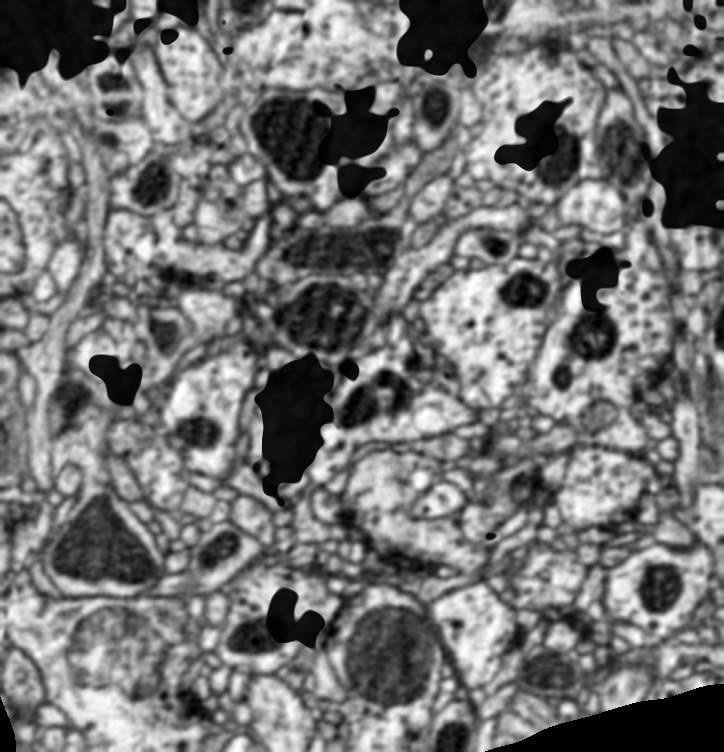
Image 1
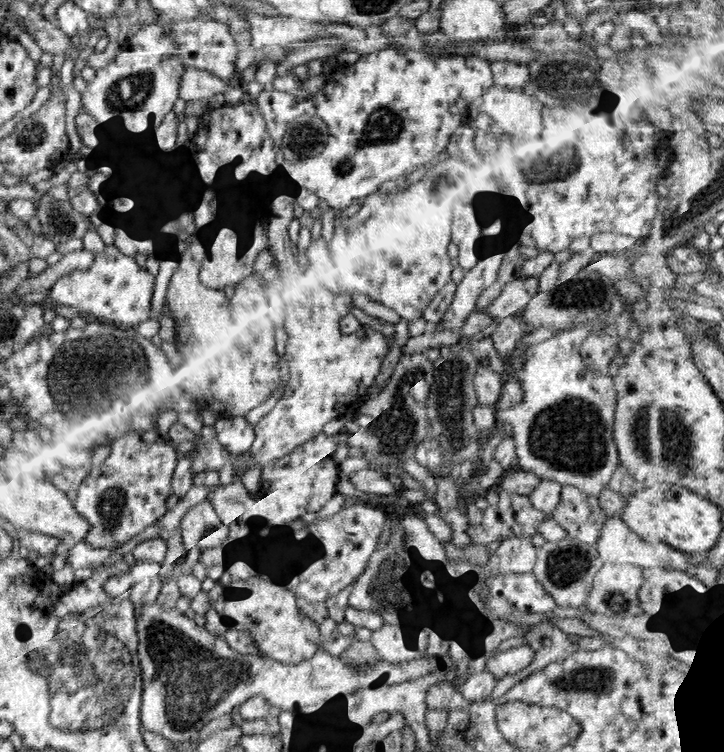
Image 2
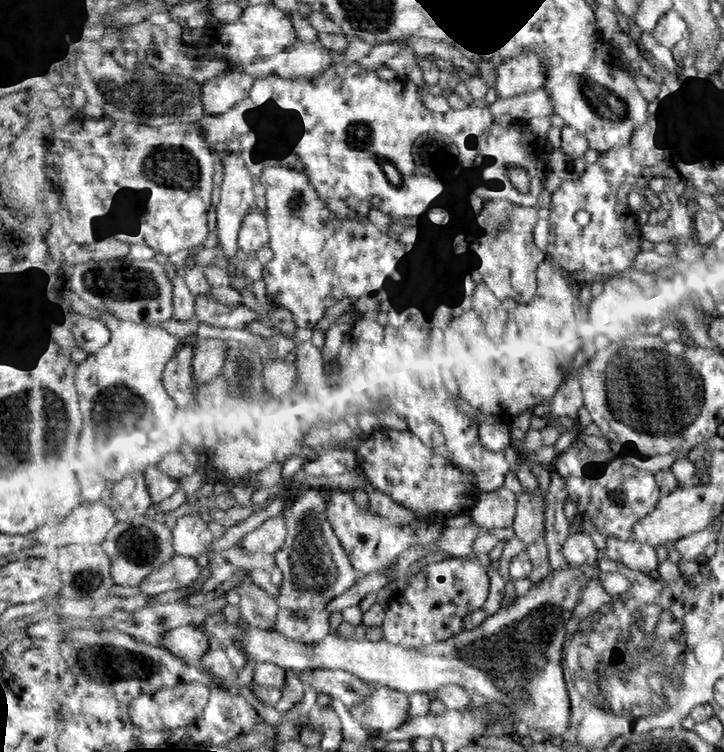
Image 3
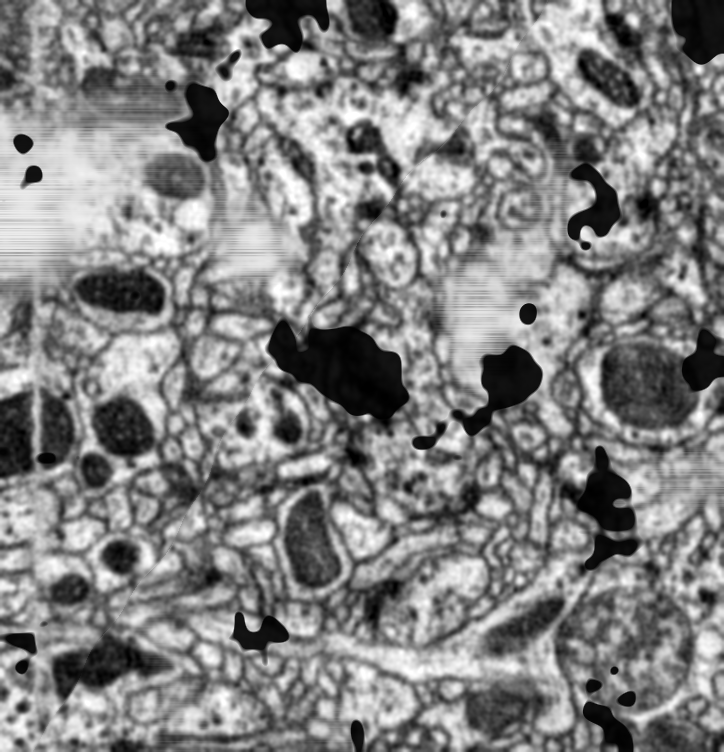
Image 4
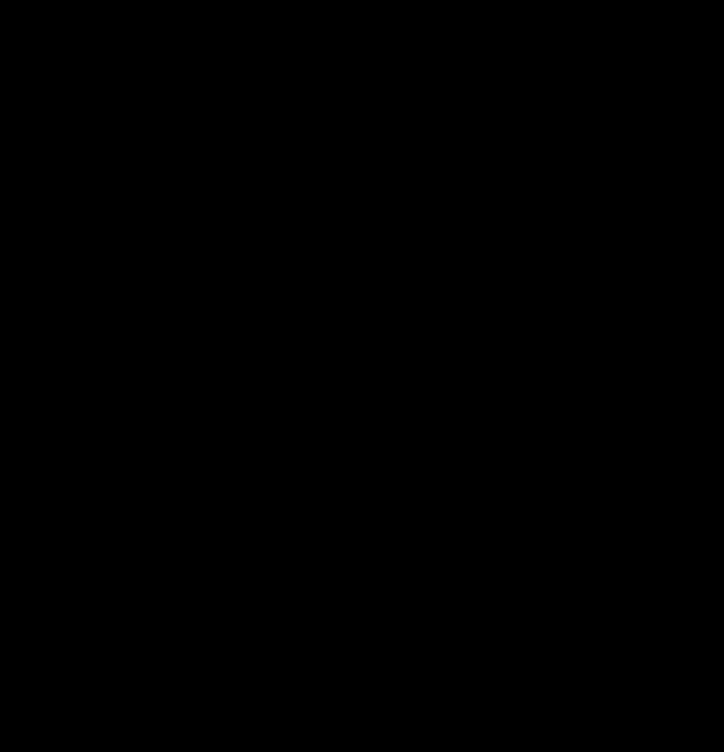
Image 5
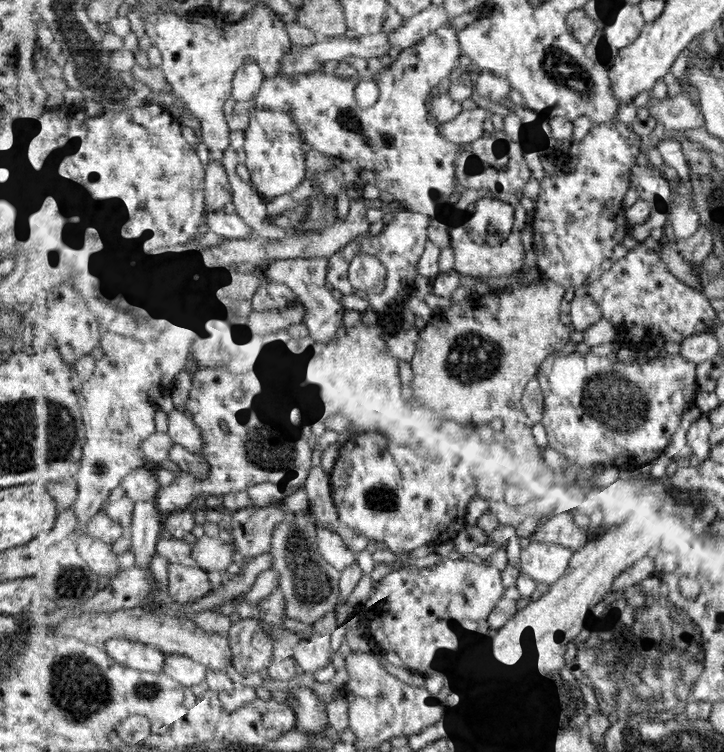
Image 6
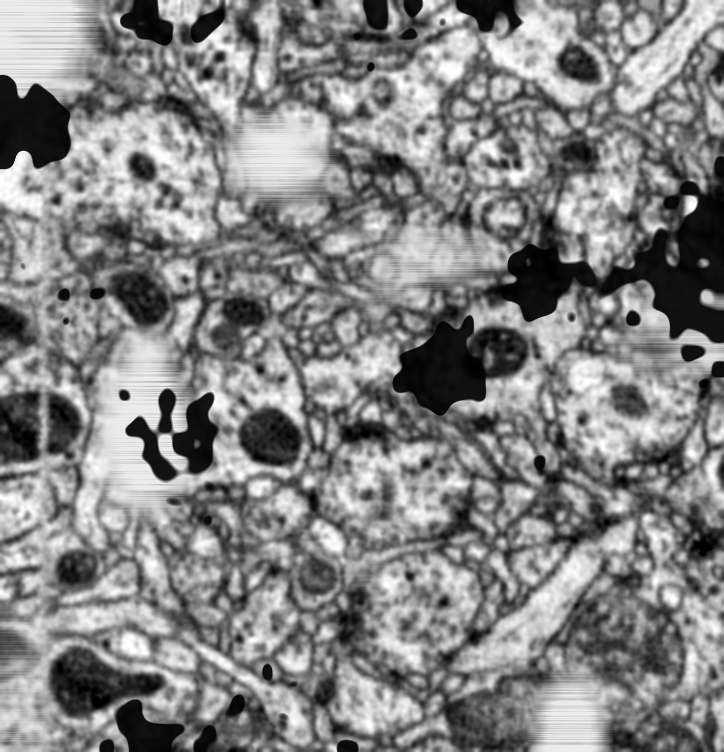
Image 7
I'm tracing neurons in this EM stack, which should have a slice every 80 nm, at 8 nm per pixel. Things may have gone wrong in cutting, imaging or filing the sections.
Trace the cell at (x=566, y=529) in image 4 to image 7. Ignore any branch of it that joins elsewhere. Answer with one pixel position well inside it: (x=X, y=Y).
(x=530, y=531)

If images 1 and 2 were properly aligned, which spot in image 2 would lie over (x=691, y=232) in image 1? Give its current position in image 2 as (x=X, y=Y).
(x=476, y=24)

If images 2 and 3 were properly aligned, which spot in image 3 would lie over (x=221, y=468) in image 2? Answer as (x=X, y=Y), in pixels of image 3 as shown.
(x=514, y=468)

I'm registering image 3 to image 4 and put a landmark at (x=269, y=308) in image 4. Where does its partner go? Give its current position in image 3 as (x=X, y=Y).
(x=268, y=301)

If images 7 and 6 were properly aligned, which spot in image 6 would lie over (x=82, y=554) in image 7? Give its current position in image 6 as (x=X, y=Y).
(x=79, y=564)

